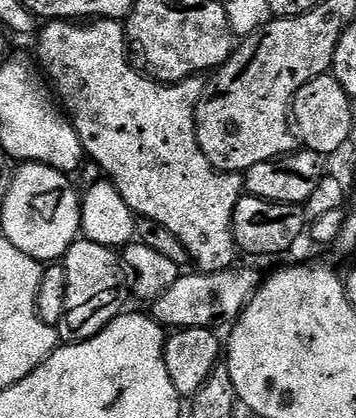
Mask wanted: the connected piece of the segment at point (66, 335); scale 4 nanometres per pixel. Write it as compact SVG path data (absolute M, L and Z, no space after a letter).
M84 238L77 239L70 246L64 254L63 263L67 274L67 302L59 325L59 336L64 343L78 344L99 334L113 319L126 311L125 303L129 300L129 294L131 298L131 272L126 267L124 259L114 249L99 246Z

